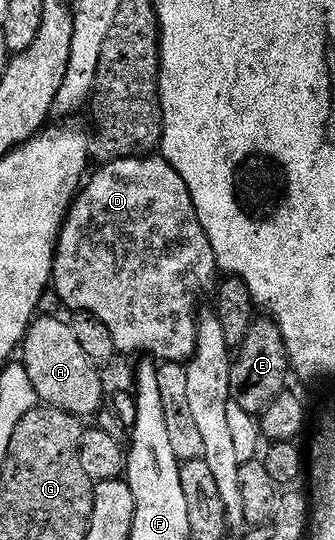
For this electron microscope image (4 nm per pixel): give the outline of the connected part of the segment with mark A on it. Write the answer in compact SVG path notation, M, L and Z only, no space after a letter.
M45 314L34 319L29 326L29 333L23 341L27 378L31 378L31 386L35 386L35 394L42 405L58 408L72 416L96 417L103 407L101 399L105 396L101 376L97 373L100 371L83 354L72 323L65 321L64 324L56 318L56 315Z

